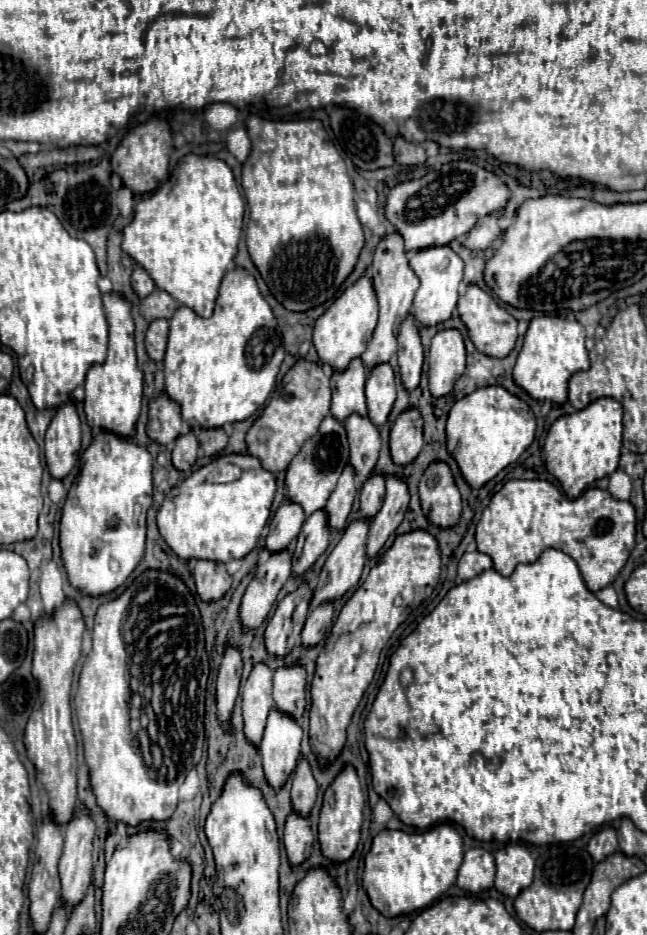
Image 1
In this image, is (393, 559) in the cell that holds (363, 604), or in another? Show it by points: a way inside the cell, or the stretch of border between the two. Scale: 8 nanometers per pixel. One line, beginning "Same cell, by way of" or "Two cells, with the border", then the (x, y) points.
Same cell, by way of (366, 599), (387, 600)

